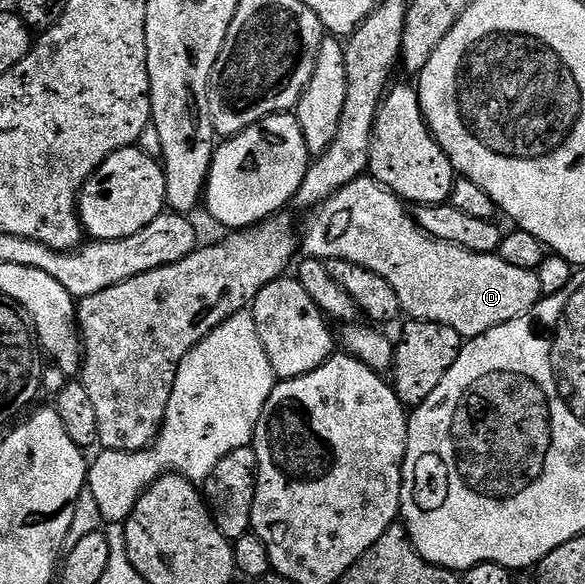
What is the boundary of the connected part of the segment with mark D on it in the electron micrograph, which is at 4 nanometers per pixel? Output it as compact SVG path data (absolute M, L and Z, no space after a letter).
M364 174L358 176L349 186L337 190L318 208L310 209L307 225L301 228L301 252L304 257L313 260L344 260L357 266L365 266L365 270L373 270L373 274L381 274L389 286L397 293L404 313L412 320L437 322L441 326L449 326L463 336L464 341L477 338L505 322L513 322L513 318L521 318L533 306L538 304L543 291L538 271L521 270L521 266L509 266L498 254L486 252L470 252L456 244L446 244L444 240L433 238L420 228L408 205L398 196L378 184L374 176Z

